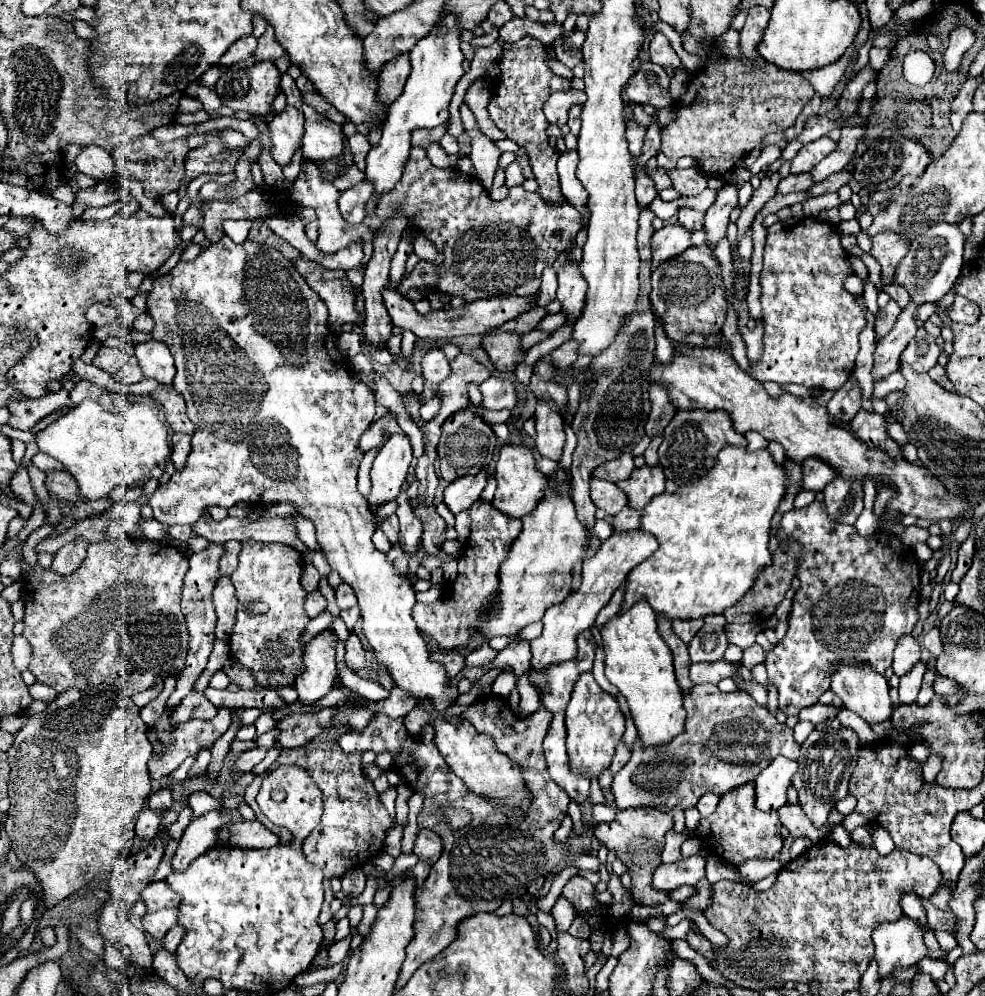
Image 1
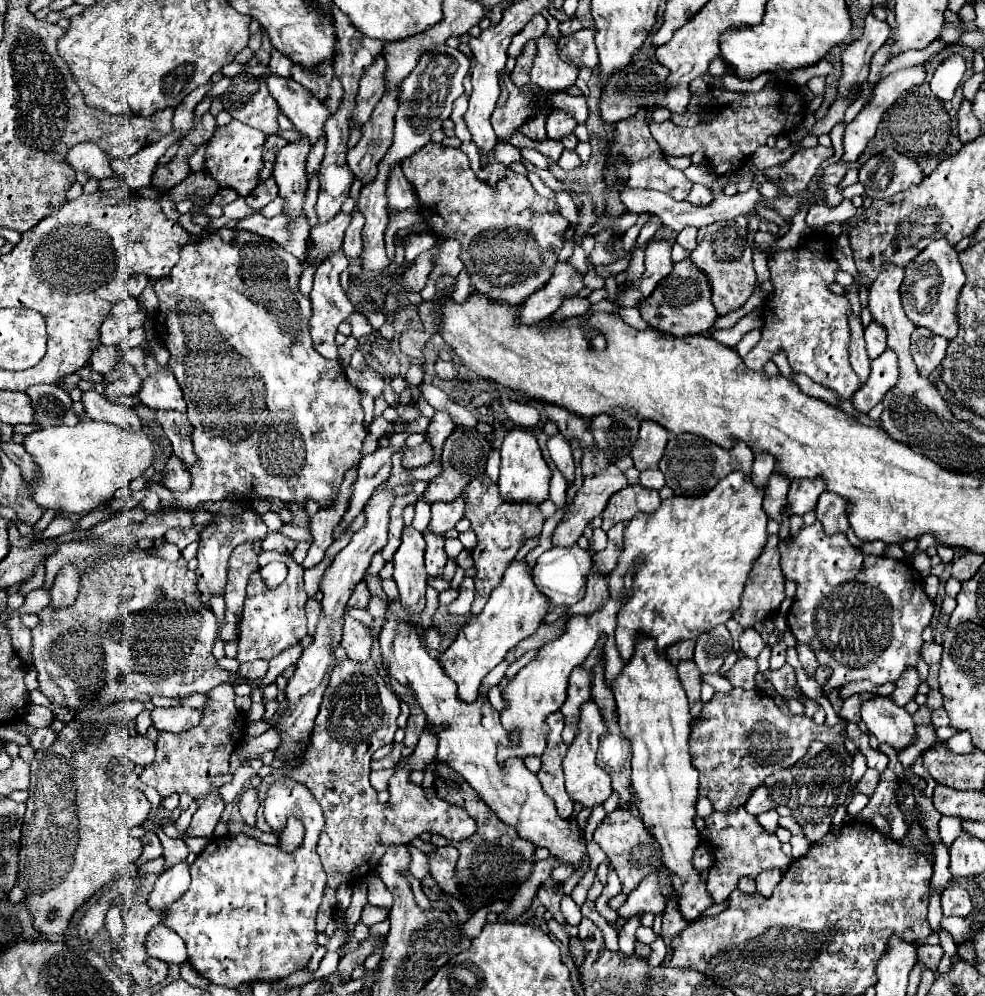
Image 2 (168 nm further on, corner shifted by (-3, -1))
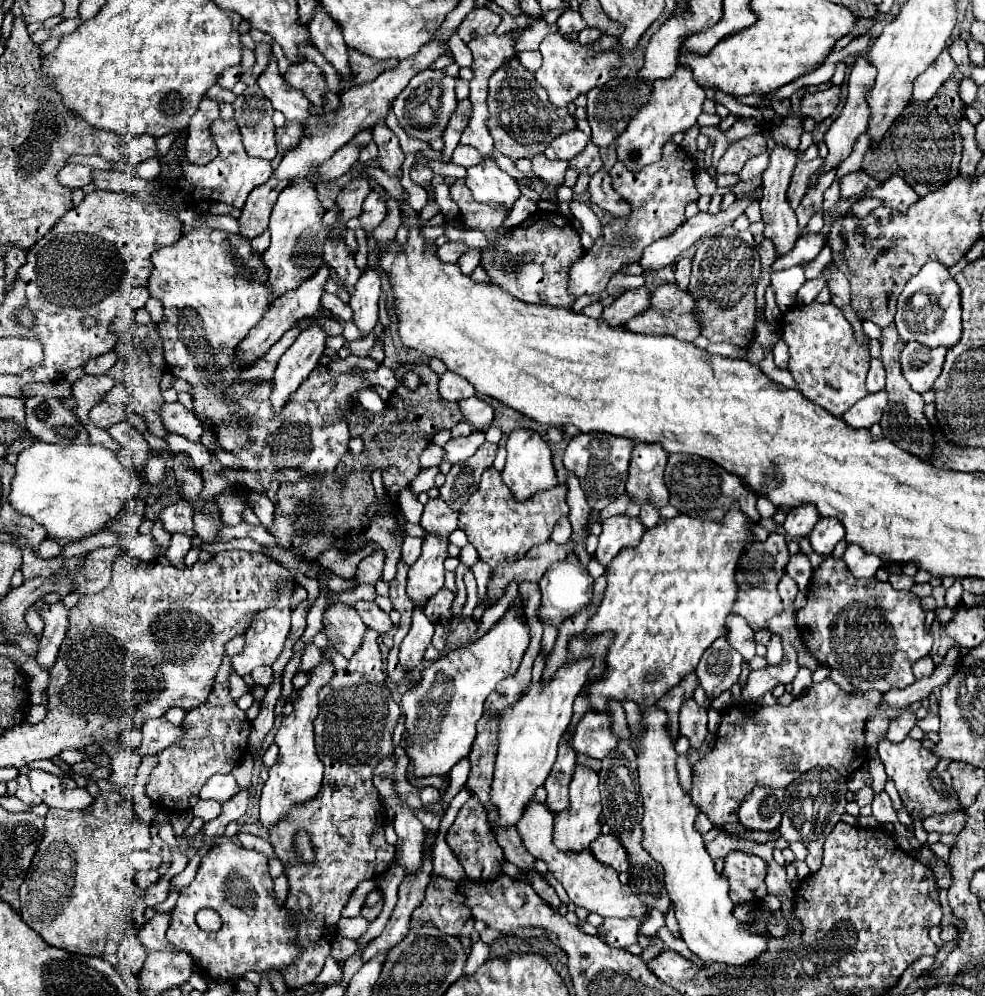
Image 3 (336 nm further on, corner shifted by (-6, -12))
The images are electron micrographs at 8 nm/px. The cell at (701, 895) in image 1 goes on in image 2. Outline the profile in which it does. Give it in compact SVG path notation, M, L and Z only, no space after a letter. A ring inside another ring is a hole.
M744 806L732 814L714 812L712 816L708 816L706 818L706 830L700 832L700 840L706 842L714 854L714 866L708 872L708 892L712 894L716 904L728 900L730 892L736 890L738 882L744 876L756 878L760 872L770 870L770 868L786 870L790 866L790 862L794 860L782 852L782 844L776 838L776 834L768 834L758 824L756 816L748 814L744 810Z

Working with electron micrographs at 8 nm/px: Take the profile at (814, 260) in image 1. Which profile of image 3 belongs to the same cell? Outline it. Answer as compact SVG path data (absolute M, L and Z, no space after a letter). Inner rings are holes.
M833 303L793 305L783 315L783 341L789 345L789 371L799 383L799 391L813 403L841 417L851 405L867 395L865 375L869 369L867 341L857 343L853 329Z

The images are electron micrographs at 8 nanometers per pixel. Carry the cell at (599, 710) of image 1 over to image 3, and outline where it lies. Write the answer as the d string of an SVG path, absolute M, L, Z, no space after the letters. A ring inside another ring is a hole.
M577 765L569 783L569 801L571 807L565 813L557 815L557 823L555 823L555 843L561 845L561 849L585 849L589 847L589 843L601 833L601 825L605 823L603 811L601 811L601 797L599 797L599 789L597 789L597 773L587 767L587 765Z

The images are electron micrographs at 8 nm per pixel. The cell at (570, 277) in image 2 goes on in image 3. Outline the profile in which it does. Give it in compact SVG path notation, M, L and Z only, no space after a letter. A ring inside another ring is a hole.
M665 143L663 155L657 163L651 163L639 171L629 171L619 159L611 169L613 189L633 205L635 213L627 219L615 219L603 227L601 237L597 243L577 259L569 269L569 293L573 297L581 295L599 295L605 291L609 279L615 271L619 271L627 263L635 263L641 259L641 253L653 241L673 233L685 221L685 207L699 199L693 177L695 177L695 163L685 153L683 147Z

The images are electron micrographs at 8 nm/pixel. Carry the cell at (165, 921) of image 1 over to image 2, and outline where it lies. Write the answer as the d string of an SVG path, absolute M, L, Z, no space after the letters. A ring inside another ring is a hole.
M156 924L148 938L146 938L146 952L156 958L162 960L166 964L182 964L186 962L186 946L184 942L178 938L178 934L170 928L166 928L164 924Z

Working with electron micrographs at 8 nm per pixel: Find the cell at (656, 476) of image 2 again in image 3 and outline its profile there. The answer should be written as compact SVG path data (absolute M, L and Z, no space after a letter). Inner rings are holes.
M645 501L641 505L641 513L639 513L639 519L643 521L643 525L649 529L649 527L655 527L659 523L659 509L651 503L651 501Z

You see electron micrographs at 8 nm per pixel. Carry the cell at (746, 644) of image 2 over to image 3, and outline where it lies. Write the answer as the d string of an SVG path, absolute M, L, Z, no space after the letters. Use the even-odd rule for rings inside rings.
M731 615L727 619L727 639L747 661L755 657L755 631L739 615Z

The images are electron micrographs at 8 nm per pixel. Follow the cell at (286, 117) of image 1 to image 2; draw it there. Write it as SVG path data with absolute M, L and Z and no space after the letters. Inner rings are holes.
M300 136L298 142L290 142L280 150L274 164L274 180L278 184L278 194L286 200L284 214L288 218L304 216L304 192L308 188L306 178L306 158L310 152L310 142Z

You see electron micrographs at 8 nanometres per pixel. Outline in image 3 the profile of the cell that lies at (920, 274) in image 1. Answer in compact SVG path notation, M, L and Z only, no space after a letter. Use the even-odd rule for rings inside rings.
M929 261L923 265L923 269L909 279L905 285L903 293L899 295L897 301L897 315L895 315L895 325L899 331L899 337L903 337L907 343L909 341L919 341L927 347L953 347L961 339L961 289L951 277L949 269L941 261Z

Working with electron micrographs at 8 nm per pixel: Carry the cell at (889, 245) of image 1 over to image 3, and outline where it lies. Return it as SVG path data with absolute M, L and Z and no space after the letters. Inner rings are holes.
M887 325L881 329L881 361L887 371L887 391L889 391L889 403L887 403L887 407L883 411L883 419L881 419L883 437L889 439L891 443L895 443L897 447L909 451L911 455L917 455L917 457L929 461L931 449L935 447L935 433L925 417L925 411L923 411L925 401L923 401L921 393L915 393L911 389L911 385L907 383L907 379L903 377L901 361L899 361L903 347L905 347L905 341L899 337L895 325Z

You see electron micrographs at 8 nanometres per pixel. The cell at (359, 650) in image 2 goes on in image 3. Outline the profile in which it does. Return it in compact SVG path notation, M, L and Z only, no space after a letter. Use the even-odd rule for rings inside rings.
M331 605L325 609L323 623L327 629L327 637L337 643L337 651L349 659L361 647L363 635L367 633L367 625L355 613L353 605Z

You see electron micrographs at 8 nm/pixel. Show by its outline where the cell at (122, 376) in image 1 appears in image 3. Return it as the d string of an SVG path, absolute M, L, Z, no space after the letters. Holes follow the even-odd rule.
M101 401L99 405L95 405L89 411L89 419L101 429L105 429L107 425L113 425L117 421L123 421L125 415L127 415L127 405L123 405L123 403L111 405L111 403L105 403L105 401Z

